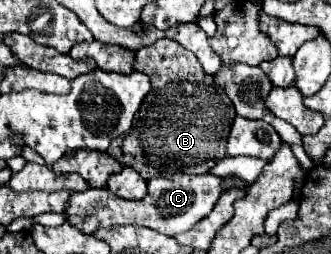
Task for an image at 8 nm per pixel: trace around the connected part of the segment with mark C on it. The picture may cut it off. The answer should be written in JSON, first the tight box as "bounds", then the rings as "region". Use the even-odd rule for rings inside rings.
{"bounds":[65,172,223,236],"region":[[[207,172],[207,174],[159,174],[151,178],[151,188],[147,198],[143,200],[125,200],[113,194],[109,188],[93,188],[87,192],[71,194],[71,206],[67,206],[65,214],[69,222],[75,222],[79,230],[85,234],[93,234],[97,228],[107,228],[113,224],[137,224],[157,230],[167,236],[175,236],[191,230],[201,218],[205,218],[215,202],[223,194],[223,178]]]}

